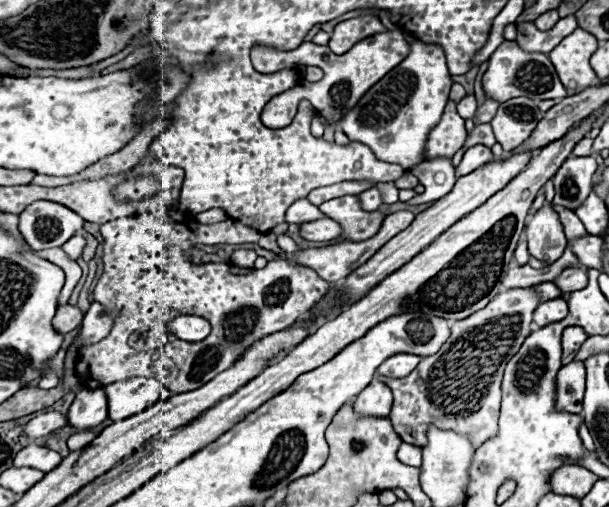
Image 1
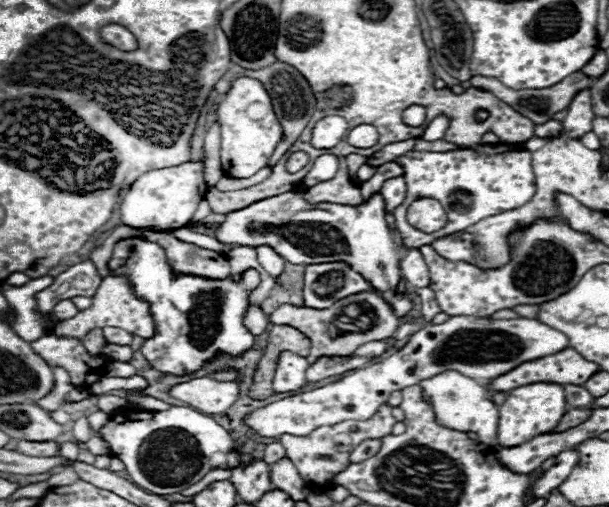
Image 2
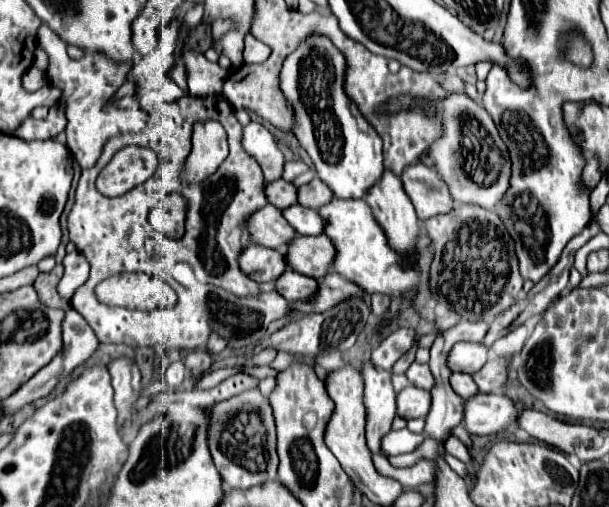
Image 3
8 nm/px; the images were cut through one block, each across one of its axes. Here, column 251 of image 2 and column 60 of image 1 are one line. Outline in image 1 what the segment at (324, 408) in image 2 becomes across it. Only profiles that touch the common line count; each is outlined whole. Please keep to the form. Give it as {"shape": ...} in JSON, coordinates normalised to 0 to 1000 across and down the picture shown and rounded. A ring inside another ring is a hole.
{"shape":[[[72,813],[59,824],[53,824],[49,832],[39,836],[39,856],[46,864],[66,864],[66,860],[76,860],[76,856],[85,856],[89,848],[95,844],[105,844],[112,836],[108,821],[99,817],[99,813]]]}

